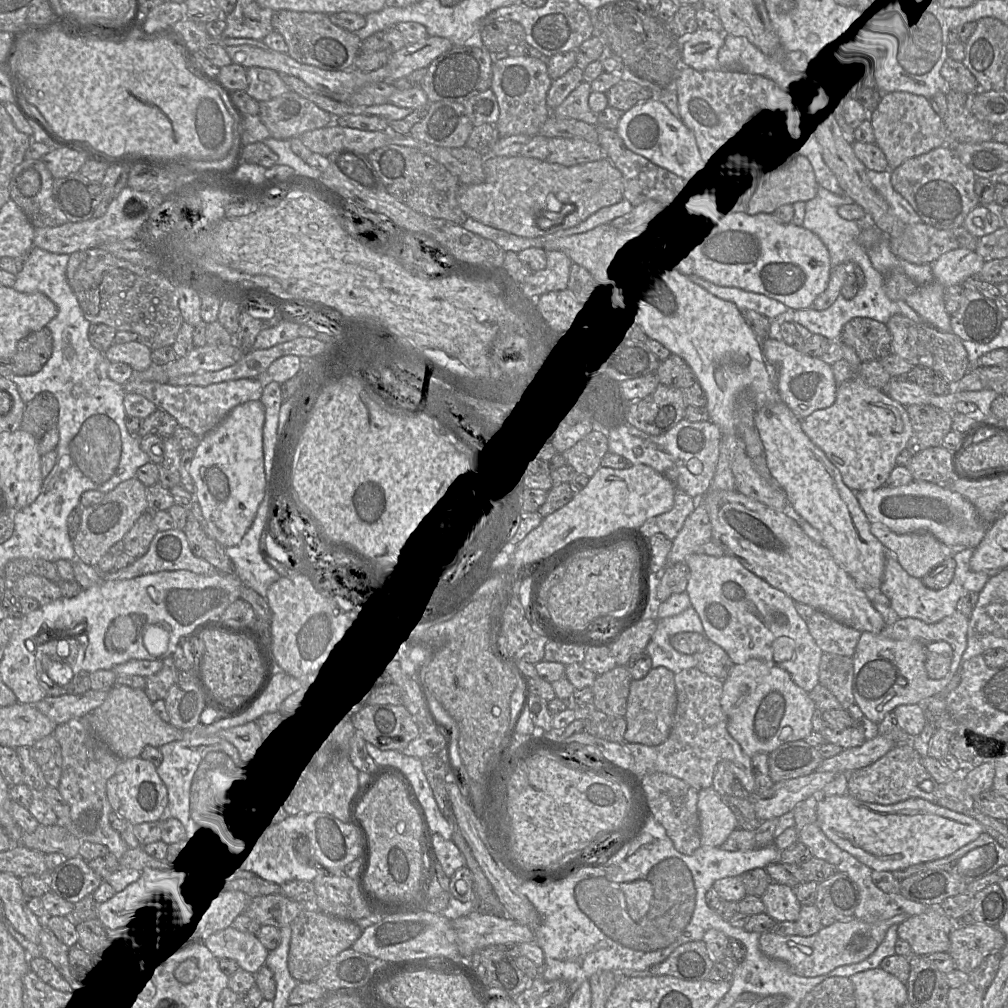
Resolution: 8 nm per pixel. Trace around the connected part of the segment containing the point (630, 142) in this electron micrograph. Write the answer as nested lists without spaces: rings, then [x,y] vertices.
[[[658,99],[640,102],[624,112],[616,131],[632,152],[684,181],[697,180],[703,170],[703,157],[693,133]]]

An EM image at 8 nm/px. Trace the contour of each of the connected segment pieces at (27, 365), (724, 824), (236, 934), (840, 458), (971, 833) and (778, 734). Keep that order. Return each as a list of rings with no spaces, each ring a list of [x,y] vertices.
[[[48,327],[22,338],[11,358],[13,374],[32,376],[42,370],[53,353],[53,337]]]
[[[712,787],[698,792],[697,808],[701,846],[720,847],[738,827],[736,816]]]
[[[229,926],[209,935],[202,947],[217,959],[232,959],[240,969],[255,974],[265,964],[268,950],[256,935]]]
[[[859,377],[840,384],[835,402],[804,418],[801,428],[839,470],[842,481],[854,493],[884,486],[896,466],[896,457],[906,449],[912,436],[906,407]]]
[[[846,793],[819,799],[816,813],[817,824],[829,840],[875,871],[892,872],[944,858],[985,832],[982,824],[974,818],[922,798],[910,798],[895,804],[882,805],[864,802]]]
[[[749,659],[745,663],[734,664],[723,680],[721,707],[727,716],[729,734],[750,757],[756,753],[770,753],[786,742],[805,739],[813,731],[812,717],[816,705],[809,693],[792,680],[789,672],[763,660]]]

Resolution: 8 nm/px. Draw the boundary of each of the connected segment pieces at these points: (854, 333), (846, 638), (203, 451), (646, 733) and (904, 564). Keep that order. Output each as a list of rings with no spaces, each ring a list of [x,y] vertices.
[[[868,317],[848,321],[841,331],[841,343],[854,349],[861,362],[882,361],[893,354],[887,324]]]
[[[821,611],[806,621],[808,630],[824,653],[852,657],[861,632],[842,624]]]
[[[260,400],[248,401],[233,408],[209,433],[200,437],[189,473],[194,481],[195,500],[199,503],[207,525],[207,535],[224,548],[238,545],[252,525],[266,493],[263,454],[265,407]]]
[[[666,667],[652,668],[642,679],[632,680],[626,703],[624,743],[656,746],[664,742],[672,729],[676,701],[674,673]]]
[[[872,523],[870,525],[871,533],[880,541],[880,543],[886,548],[889,553],[892,553],[901,567],[912,577],[923,579],[927,576],[936,566],[942,563],[944,560],[948,558],[953,558],[957,551],[963,549],[953,549],[945,545],[944,543],[937,540],[933,535],[929,533],[911,533],[911,534],[896,534],[890,529],[888,529],[882,523]]]

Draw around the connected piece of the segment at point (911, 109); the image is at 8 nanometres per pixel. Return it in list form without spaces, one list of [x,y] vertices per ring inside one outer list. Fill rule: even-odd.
[[[908,92],[883,94],[877,108],[871,113],[870,121],[875,143],[885,154],[889,169],[949,143],[943,119],[932,109],[930,101],[921,95]]]

